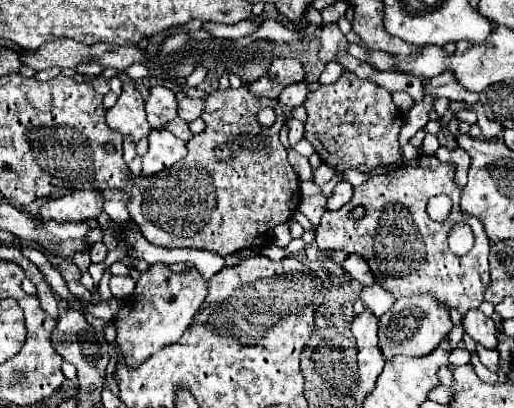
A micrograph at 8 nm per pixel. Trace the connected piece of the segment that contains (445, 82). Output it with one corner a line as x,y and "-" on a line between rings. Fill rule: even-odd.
444,72
432,80
428,80
428,84
424,84
424,96
444,96
448,100
464,100
468,104
474,104
479,101
479,94
464,90
456,78
452,76
452,72

